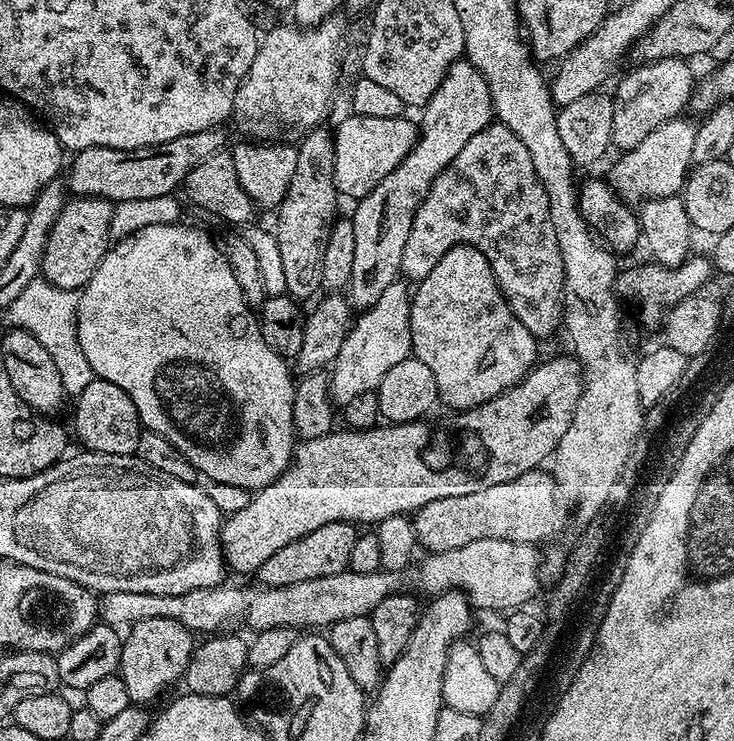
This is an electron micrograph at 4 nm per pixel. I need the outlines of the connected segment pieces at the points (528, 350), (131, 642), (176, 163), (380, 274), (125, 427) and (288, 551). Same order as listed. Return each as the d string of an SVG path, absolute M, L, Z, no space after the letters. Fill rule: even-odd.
M459 244L446 250L438 266L434 266L434 270L430 270L430 274L415 285L411 297L412 356L430 366L441 405L449 404L452 410L477 408L482 402L513 388L536 367L538 337L530 334L530 330L518 322L494 278L494 270L490 270L490 262L472 245Z
M146 618L146 622L131 625L127 632L120 646L118 675L122 678L122 682L126 682L126 690L130 694L132 704L144 706L149 703L147 700L154 699L163 688L170 687L175 680L177 683L183 677L186 666L192 657L194 636L186 626L182 626L182 622L178 622L174 618Z
M211 128L198 134L182 134L182 138L174 138L174 142L134 150L114 150L106 146L87 148L71 157L68 176L66 172L67 191L76 198L97 196L113 202L171 196L183 185L186 174L190 174L198 162L225 147L222 133L220 128Z
M467 58L453 62L442 86L423 105L424 112L418 119L416 145L402 158L402 162L374 190L361 200L355 201L356 208L350 213L354 226L354 270L346 289L351 307L363 310L374 306L382 290L390 286L401 275L402 250L406 250L406 238L414 226L414 214L426 198L434 178L442 174L462 154L462 146L474 138L487 124L493 123L492 99L482 74Z
M94 378L80 396L75 397L76 404L76 436L83 447L90 452L102 454L118 454L119 456L135 456L142 425L140 415L130 402L130 394L126 390L118 390L114 382Z
M330 522L326 526L318 526L318 530L310 530L302 538L290 542L290 546L282 546L271 558L266 558L256 573L255 579L261 585L278 588L285 584L294 586L294 582L306 582L310 578L322 578L330 574L338 574L348 568L350 550L354 547L358 535L355 524L346 522Z

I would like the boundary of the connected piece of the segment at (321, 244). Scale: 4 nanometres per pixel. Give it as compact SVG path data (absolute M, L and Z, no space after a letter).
M324 126L316 127L299 141L298 166L294 166L294 178L290 178L290 186L274 212L274 233L278 242L279 257L282 258L283 275L286 278L285 293L296 302L305 302L304 300L308 299L311 301L321 291L322 254L326 250L330 230L338 216L333 133L329 129L327 132L326 129Z

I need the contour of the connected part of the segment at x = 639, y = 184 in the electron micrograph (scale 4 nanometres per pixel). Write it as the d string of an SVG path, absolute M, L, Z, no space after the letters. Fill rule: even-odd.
M684 119L668 120L662 126L658 126L658 130L654 130L645 141L634 146L634 150L617 155L616 165L606 176L616 195L625 204L636 206L646 200L677 195L683 189L693 167L692 155L696 133L696 124Z

